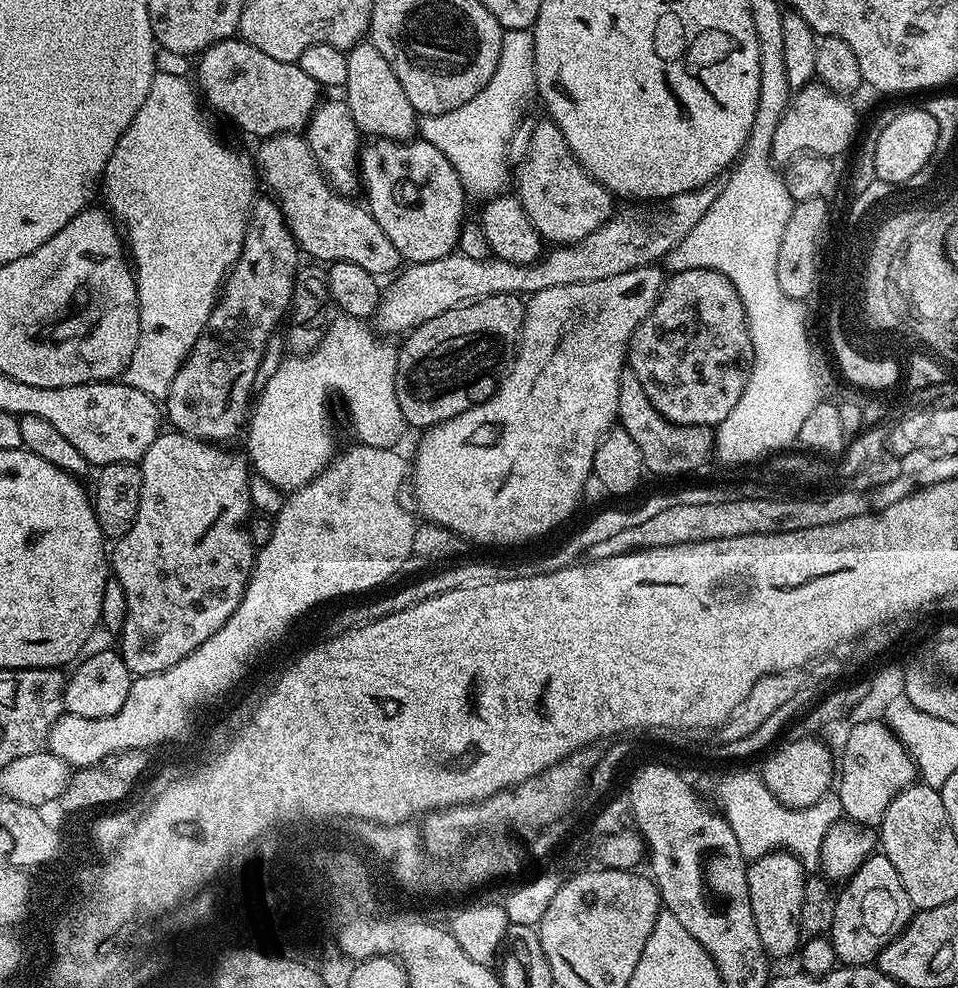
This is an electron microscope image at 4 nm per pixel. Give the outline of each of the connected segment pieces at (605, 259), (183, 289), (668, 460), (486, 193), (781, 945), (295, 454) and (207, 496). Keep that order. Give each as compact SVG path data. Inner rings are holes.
M713 182L698 190L674 194L665 200L633 203L633 208L624 208L621 212L619 209L598 230L594 230L594 234L574 244L553 247L533 264L515 264L495 258L466 258L459 254L443 256L434 262L408 264L391 281L393 284L380 293L374 315L375 331L381 334L407 334L422 322L430 322L430 318L438 318L438 314L446 314L446 310L458 308L465 302L498 294L531 294L538 290L550 290L550 286L559 284L585 284L591 280L614 278L614 274L626 274L626 270L647 264L656 264L663 261L668 252L674 250L686 234L690 234L690 230L694 230L702 214L706 214L714 198L718 198L720 189L721 185Z
M157 71L154 82L150 82L150 94L146 94L146 102L142 102L142 110L138 110L138 114L134 114L134 122L130 122L130 126L126 126L122 138L118 138L118 146L114 146L114 154L110 154L110 162L106 162L102 181L102 196L104 192L105 200L103 203L112 219L118 222L126 237L126 248L130 253L130 264L136 277L136 293L140 307L138 346L134 346L134 354L126 366L122 380L123 383L134 386L134 390L142 390L142 394L153 396L158 402L167 397L168 387L174 382L174 374L180 369L182 362L190 354L194 342L199 338L200 331L206 326L216 305L216 300L220 297L220 289L224 287L230 269L236 265L236 260L240 257L240 251L244 245L244 235L248 229L248 215L251 214L253 203L258 196L256 193L258 180L254 175L254 168L249 157L247 160L242 153L235 152L226 141L220 140L219 134L208 125L207 118L200 113L196 100L198 101L198 92L189 77L187 80L186 77L179 76L176 72Z
M624 367L618 382L618 410L616 418L619 427L634 438L638 450L642 450L642 462L649 473L656 476L684 476L707 462L714 452L714 432L709 425L686 426L667 420L646 398L642 382L630 367Z
M509 28L502 34L502 54L498 54L498 66L494 70L494 74L490 74L490 82L486 82L486 86L482 86L482 90L478 90L478 94L474 94L474 98L470 98L470 102L458 106L458 110L450 110L446 114L438 114L437 116L420 116L418 120L418 136L419 139L430 142L434 146L438 146L438 150L442 150L442 154L446 154L446 162L450 162L450 166L454 166L454 170L458 174L458 178L462 182L465 193L469 197L477 196L480 202L487 201L489 198L499 196L505 191L504 188L510 184L510 164L508 168L508 143L512 140L512 135L516 132L516 127L520 124L520 119L524 116L524 111L528 108L528 103L534 100L537 95L536 90L536 67L534 66L534 34L531 28Z
M767 852L758 856L748 864L748 889L750 890L750 906L754 910L754 926L758 926L758 938L762 938L762 946L769 957L788 956L797 951L802 943L800 931L800 915L802 914L802 890L806 879L805 865L791 852Z
M343 314L337 315L337 317L337 320L335 317L334 322L329 323L326 334L322 338L322 342L313 352L309 352L307 354L292 354L281 362L281 366L278 367L278 370L271 375L270 382L266 382L266 386L259 389L258 395L255 397L254 403L251 405L250 415L246 420L246 436L248 432L248 452L246 451L246 456L250 461L251 467L254 469L255 475L257 472L257 474L260 475L266 483L273 484L276 488L288 488L287 490L295 490L297 488L301 488L302 486L306 486L313 478L315 478L317 469L315 467L308 468L308 424L316 432L324 432L327 430L328 395L330 395L331 392L337 392L337 394L344 399L344 404L348 407L348 416L352 419L352 428L356 431L355 439L359 441L359 443L369 444L370 446L378 446L379 448L390 448L399 445L398 442L400 440L400 435L402 435L403 432L406 432L406 425L404 419L402 418L402 410L398 406L396 376L390 376L390 372L388 372L388 378L382 378L382 376L378 378L378 374L376 374L376 376L366 376L366 374L352 372L352 370L354 370L354 368L352 368L352 362L356 362L356 360L352 360L352 346L350 346L350 350L348 350L346 346L348 346L348 342L352 342L352 334L354 334L354 332L352 332L352 323L356 321L357 317L345 316Z
M175 430L161 431L160 437L146 450L143 460L139 461L142 474L142 498L138 502L138 518L134 526L121 540L115 541L110 548L110 572L115 580L122 586L126 594L126 622L119 633L120 645L118 651L123 656L126 666L132 671L133 677L152 676L155 672L165 672L174 662L182 662L210 634L222 630L226 618L234 614L238 602L248 585L248 579L252 573L252 561L254 559L254 545L250 531L250 517L252 512L252 492L248 489L248 472L250 476L250 464L243 455L236 452L227 452L227 447L217 446L207 440L199 440L193 436L187 436Z

